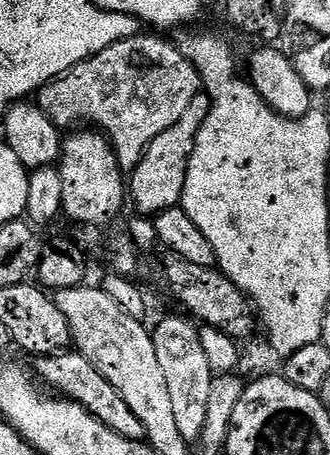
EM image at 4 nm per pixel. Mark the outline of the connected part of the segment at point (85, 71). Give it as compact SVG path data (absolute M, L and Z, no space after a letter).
M139 32L134 38L120 40L104 48L99 54L85 58L66 74L61 74L42 87L36 95L36 104L59 128L78 128L83 124L93 124L106 135L123 171L133 172L140 160L144 160L144 152L148 152L152 140L156 140L160 132L172 128L172 124L176 124L176 120L184 116L188 104L192 104L192 99L202 90L202 78L198 75L197 68L178 51L173 41L166 39L165 42L162 38L165 37L154 32Z

